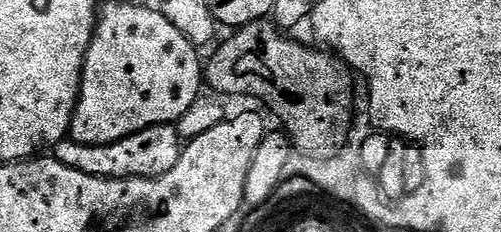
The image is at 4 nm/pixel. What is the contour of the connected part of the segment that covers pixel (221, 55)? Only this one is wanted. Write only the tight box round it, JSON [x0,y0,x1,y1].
[204,20,354,159]

